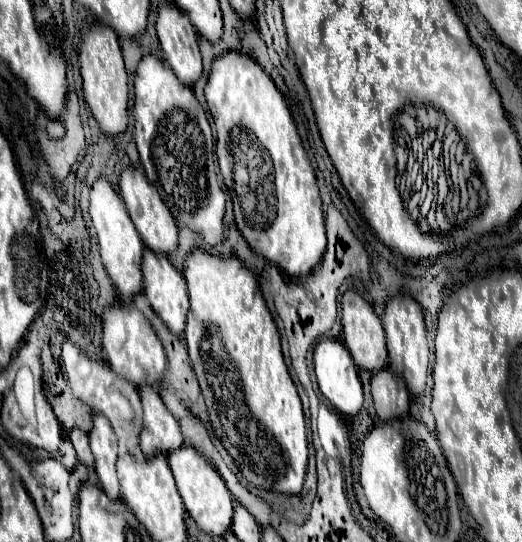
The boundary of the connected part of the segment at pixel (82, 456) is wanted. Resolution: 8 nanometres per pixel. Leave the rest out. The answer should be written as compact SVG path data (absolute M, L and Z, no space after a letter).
M75 429L75 431L69 433L69 441L71 441L71 445L77 451L79 463L83 463L87 469L93 469L93 453L89 449L89 437L87 437L87 433Z

